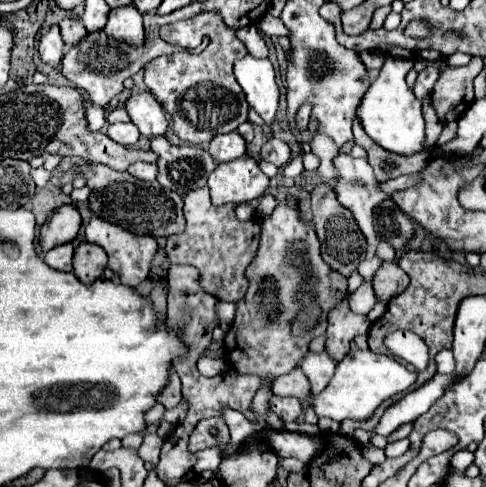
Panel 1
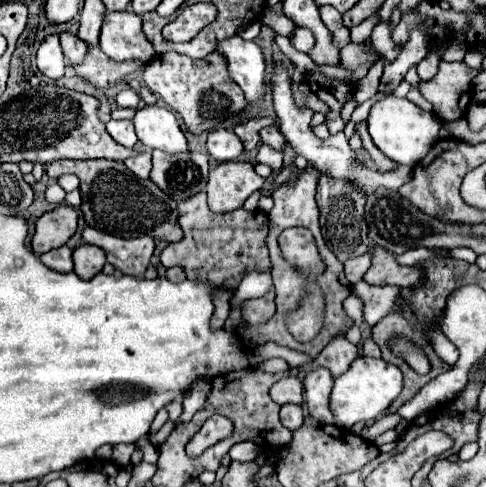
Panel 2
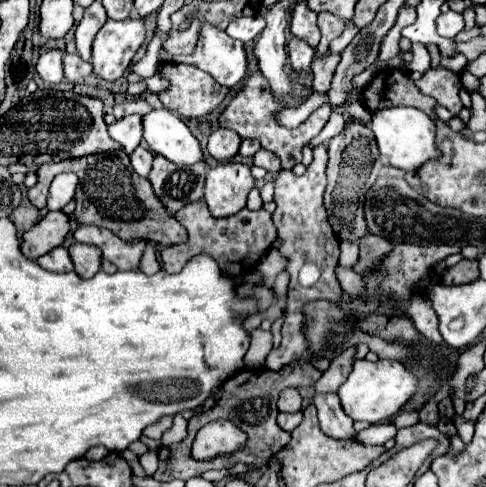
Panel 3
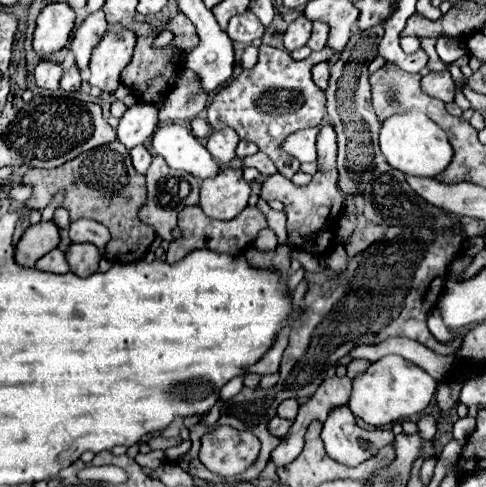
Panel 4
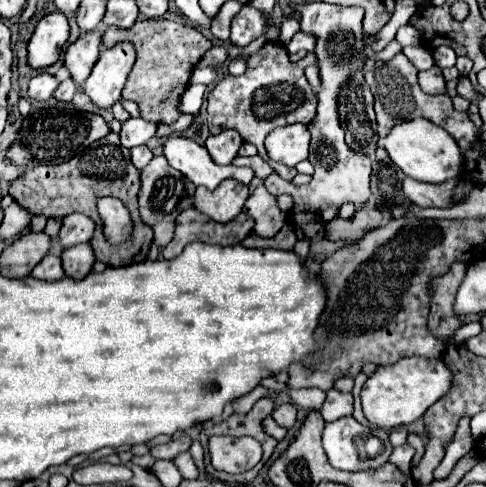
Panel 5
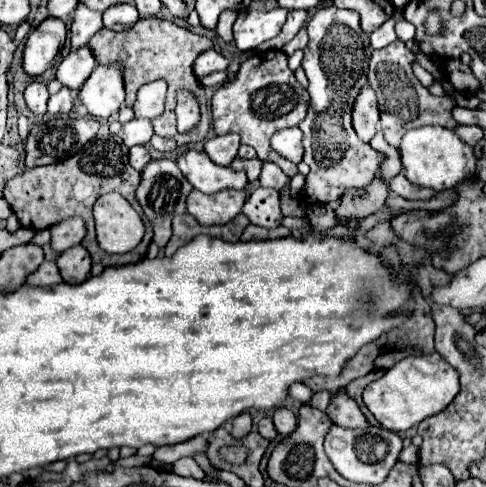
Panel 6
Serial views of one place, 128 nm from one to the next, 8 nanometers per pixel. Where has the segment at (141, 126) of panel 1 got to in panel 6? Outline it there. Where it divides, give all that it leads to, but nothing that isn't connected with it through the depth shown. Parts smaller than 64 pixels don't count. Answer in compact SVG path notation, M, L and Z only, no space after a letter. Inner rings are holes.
M194 148L186 150L176 158L178 168L188 178L188 182L206 194L216 194L224 188L244 188L248 178L244 172L236 172L232 168L224 168L214 164L206 152L198 152Z

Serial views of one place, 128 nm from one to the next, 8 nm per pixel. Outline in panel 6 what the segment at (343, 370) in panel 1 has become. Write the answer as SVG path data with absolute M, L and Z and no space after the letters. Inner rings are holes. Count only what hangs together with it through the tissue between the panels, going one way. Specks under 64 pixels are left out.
M432 352L400 360L396 366L384 372L382 378L368 384L364 388L362 398L366 408L374 414L374 418L380 422L382 428L388 428L392 432L404 432L412 426L418 426L424 418L444 410L454 400L458 390L460 390L458 372L452 366L448 366L438 352Z

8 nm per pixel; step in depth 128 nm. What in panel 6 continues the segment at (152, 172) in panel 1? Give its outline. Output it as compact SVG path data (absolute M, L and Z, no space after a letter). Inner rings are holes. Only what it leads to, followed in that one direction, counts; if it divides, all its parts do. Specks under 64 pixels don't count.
M132 146L130 148L130 164L136 168L136 170L142 170L148 162L150 162L150 152L146 146Z

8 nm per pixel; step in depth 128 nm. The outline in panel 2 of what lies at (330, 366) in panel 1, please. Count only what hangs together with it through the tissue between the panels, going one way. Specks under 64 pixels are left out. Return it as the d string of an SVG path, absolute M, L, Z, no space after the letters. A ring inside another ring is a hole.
M316 368L306 372L304 378L304 390L306 390L306 406L312 418L320 420L322 424L332 424L334 416L328 408L328 396L332 390L332 374L328 368Z

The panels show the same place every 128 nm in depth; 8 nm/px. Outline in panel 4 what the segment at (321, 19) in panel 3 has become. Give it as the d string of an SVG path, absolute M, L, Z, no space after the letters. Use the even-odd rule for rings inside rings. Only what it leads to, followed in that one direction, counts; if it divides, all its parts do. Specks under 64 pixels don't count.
M314 22L314 28L312 28L312 36L308 40L308 46L312 50L322 50L326 46L326 40L328 40L328 24Z

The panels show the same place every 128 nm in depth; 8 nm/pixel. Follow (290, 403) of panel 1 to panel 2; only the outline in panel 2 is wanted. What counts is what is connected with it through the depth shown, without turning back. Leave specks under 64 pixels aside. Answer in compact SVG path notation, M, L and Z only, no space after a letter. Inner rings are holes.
M284 404L280 408L280 420L286 428L290 430L298 430L300 424L304 422L304 412L302 412L302 406L296 406L296 404Z

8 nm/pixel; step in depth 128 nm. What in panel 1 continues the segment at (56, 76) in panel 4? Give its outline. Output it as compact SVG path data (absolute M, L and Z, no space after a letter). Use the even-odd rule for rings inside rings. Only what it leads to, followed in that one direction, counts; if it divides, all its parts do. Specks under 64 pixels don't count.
M50 26L42 32L40 36L40 44L38 44L38 52L40 58L50 64L50 66L58 66L62 56L64 56L64 40L60 36L60 26Z

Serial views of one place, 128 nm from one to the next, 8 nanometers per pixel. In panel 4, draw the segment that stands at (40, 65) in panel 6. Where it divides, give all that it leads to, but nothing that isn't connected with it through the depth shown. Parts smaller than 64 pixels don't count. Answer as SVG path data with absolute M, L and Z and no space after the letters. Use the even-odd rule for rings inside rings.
M52 2L42 8L36 30L34 30L34 50L40 56L48 56L64 48L74 28L74 10L66 2Z

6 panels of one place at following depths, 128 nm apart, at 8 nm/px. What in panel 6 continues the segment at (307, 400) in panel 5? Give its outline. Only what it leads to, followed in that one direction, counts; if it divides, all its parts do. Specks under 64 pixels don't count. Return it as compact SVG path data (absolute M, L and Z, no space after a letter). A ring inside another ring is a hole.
M320 390L320 392L312 394L312 398L310 398L308 404L312 404L314 408L320 408L320 410L326 410L328 402L330 402L330 392L328 390Z

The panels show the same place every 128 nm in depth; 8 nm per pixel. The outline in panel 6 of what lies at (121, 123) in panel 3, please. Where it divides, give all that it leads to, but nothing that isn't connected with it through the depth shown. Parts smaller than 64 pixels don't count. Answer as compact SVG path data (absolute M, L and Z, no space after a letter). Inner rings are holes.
M134 118L122 126L122 140L128 148L136 146L136 144L148 144L152 134L154 134L152 124L146 118L142 118L142 120Z

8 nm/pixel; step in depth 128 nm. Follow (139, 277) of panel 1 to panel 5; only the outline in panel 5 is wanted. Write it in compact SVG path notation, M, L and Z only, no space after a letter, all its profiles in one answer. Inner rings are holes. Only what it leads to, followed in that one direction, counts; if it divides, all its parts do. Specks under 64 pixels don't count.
M70 214L64 218L64 224L60 228L60 242L64 248L74 246L74 244L82 244L78 240L90 242L94 234L94 222L84 216L84 214Z

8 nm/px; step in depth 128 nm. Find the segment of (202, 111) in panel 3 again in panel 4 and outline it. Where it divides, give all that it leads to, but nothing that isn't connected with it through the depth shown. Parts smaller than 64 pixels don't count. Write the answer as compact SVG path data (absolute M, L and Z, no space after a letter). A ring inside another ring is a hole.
M182 68L174 90L166 98L164 110L160 110L160 122L176 122L176 120L192 120L206 108L208 94L200 90L200 78Z

